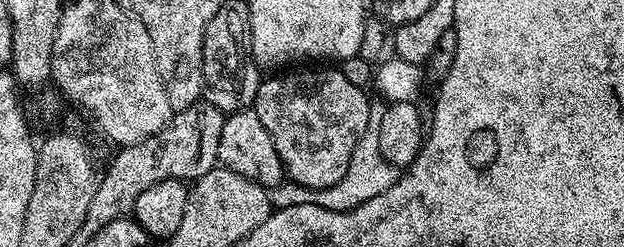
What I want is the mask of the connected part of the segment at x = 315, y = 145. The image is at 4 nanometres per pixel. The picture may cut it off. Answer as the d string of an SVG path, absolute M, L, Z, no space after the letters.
M305 67L302 73L289 73L293 71L281 71L278 77L266 76L257 85L257 94L253 100L251 108L259 115L259 123L267 127L267 135L271 135L271 143L275 143L275 151L279 151L279 157L285 168L288 180L294 181L297 185L302 185L308 189L326 189L331 187L343 177L343 171L347 171L347 163L351 163L351 155L355 151L355 143L360 139L361 132L371 123L369 117L369 97L365 89L355 87L355 83L350 83L347 75L341 73L337 67Z

